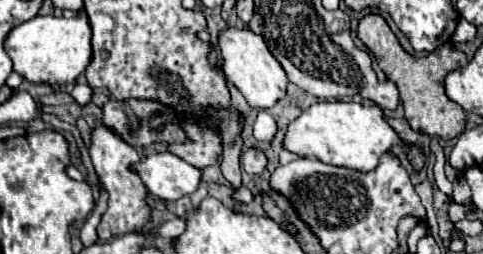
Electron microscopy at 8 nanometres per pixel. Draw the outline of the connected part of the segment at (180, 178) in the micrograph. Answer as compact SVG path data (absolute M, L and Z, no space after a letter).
M156 152L142 158L132 170L140 176L148 192L162 200L178 200L192 194L200 182L200 170L170 152Z

